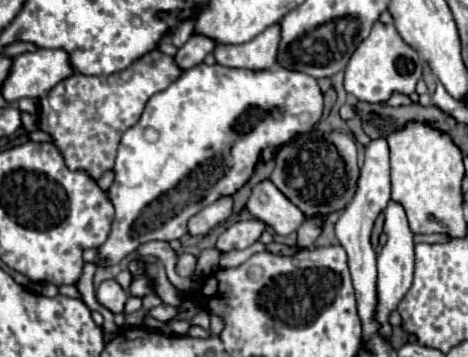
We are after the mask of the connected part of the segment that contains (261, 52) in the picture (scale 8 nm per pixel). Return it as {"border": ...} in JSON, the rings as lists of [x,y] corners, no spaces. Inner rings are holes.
{"border":[[[275,23],[249,43],[239,43],[237,47],[217,45],[213,49],[213,55],[215,61],[225,67],[243,67],[253,71],[271,69],[277,61],[279,41],[281,41],[281,25]]]}

